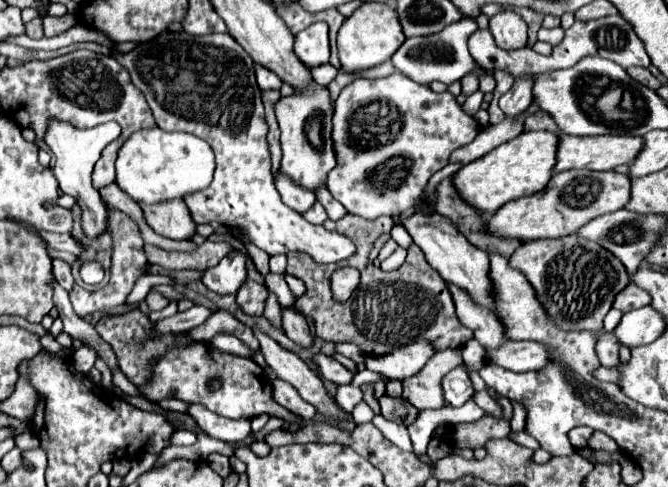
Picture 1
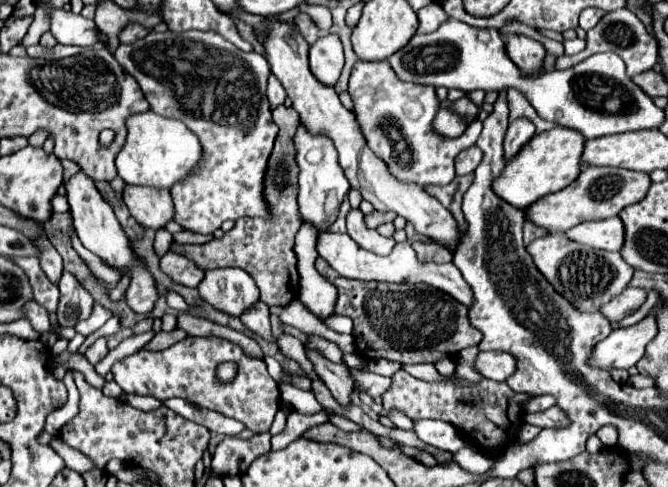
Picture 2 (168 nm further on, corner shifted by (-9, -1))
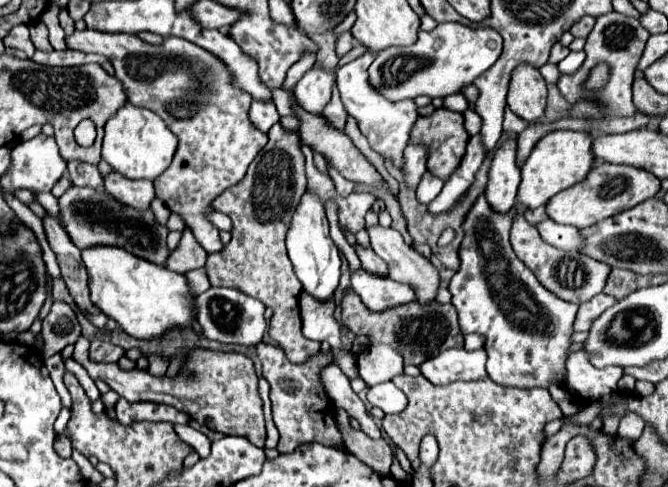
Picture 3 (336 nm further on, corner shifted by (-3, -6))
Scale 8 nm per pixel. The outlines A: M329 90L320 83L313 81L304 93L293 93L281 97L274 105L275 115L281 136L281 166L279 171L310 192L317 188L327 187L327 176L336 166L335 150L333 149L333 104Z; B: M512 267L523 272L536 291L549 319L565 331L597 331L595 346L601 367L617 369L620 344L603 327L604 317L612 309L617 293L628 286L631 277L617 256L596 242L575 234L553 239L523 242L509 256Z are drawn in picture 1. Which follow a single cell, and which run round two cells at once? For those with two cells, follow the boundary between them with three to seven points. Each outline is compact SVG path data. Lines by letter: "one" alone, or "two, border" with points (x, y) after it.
A: one
B: one

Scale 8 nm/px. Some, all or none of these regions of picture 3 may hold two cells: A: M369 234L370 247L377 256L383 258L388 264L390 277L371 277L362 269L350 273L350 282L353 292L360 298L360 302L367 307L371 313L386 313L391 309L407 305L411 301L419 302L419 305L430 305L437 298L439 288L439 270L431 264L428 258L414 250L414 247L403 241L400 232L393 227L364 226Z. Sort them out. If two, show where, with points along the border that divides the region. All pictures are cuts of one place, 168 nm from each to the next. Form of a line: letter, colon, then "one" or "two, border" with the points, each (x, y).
A: two, border (390, 278), (407, 284), (414, 291), (415, 300)

